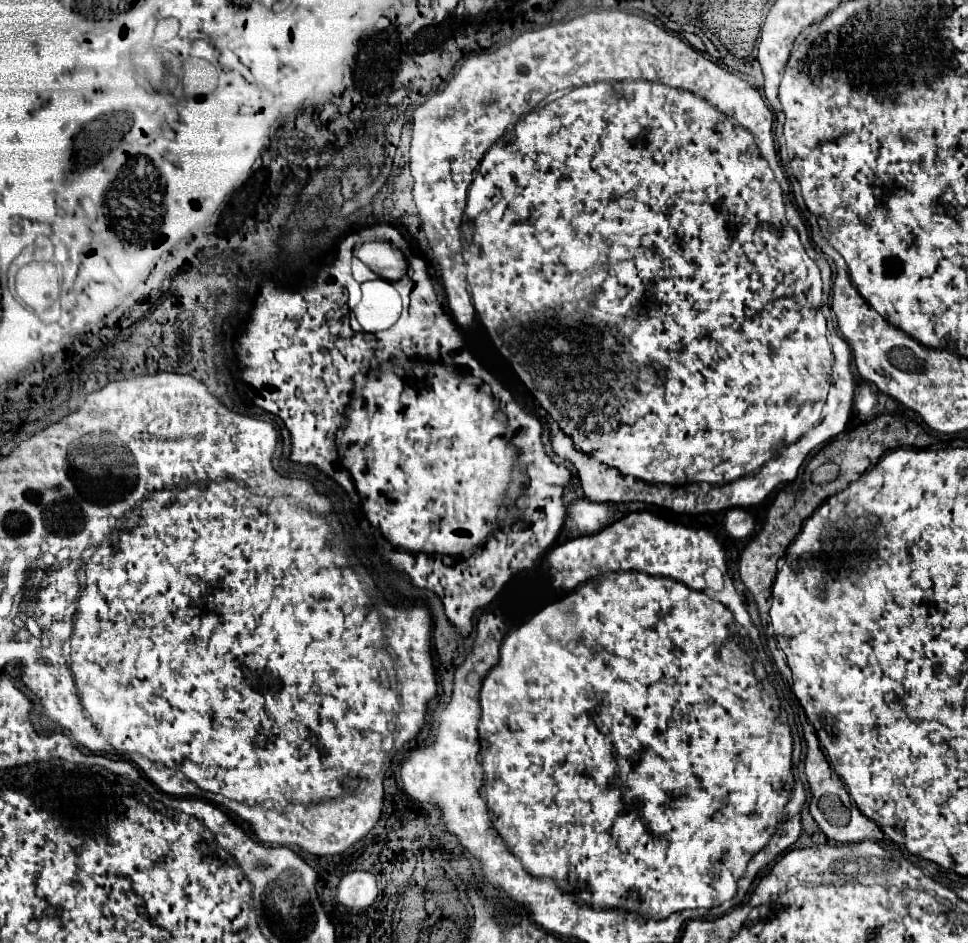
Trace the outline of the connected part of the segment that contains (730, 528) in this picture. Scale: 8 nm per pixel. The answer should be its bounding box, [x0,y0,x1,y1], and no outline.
[724,508,754,538]

